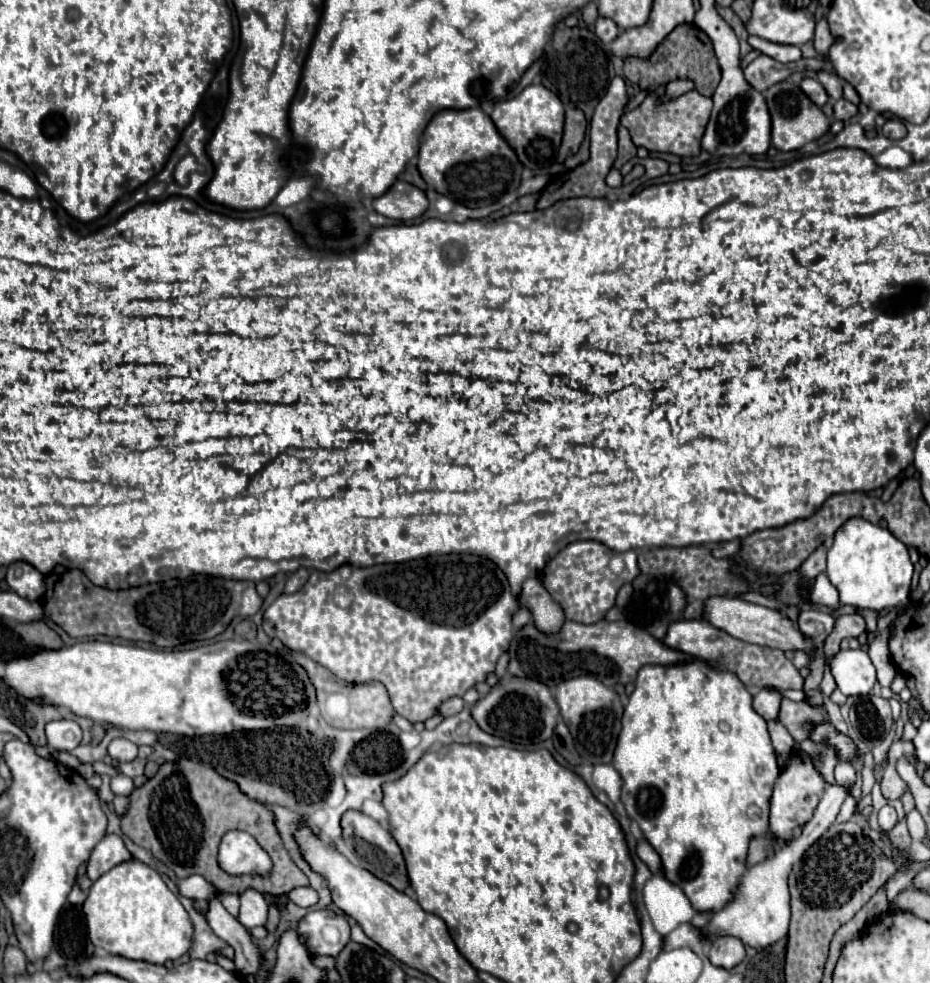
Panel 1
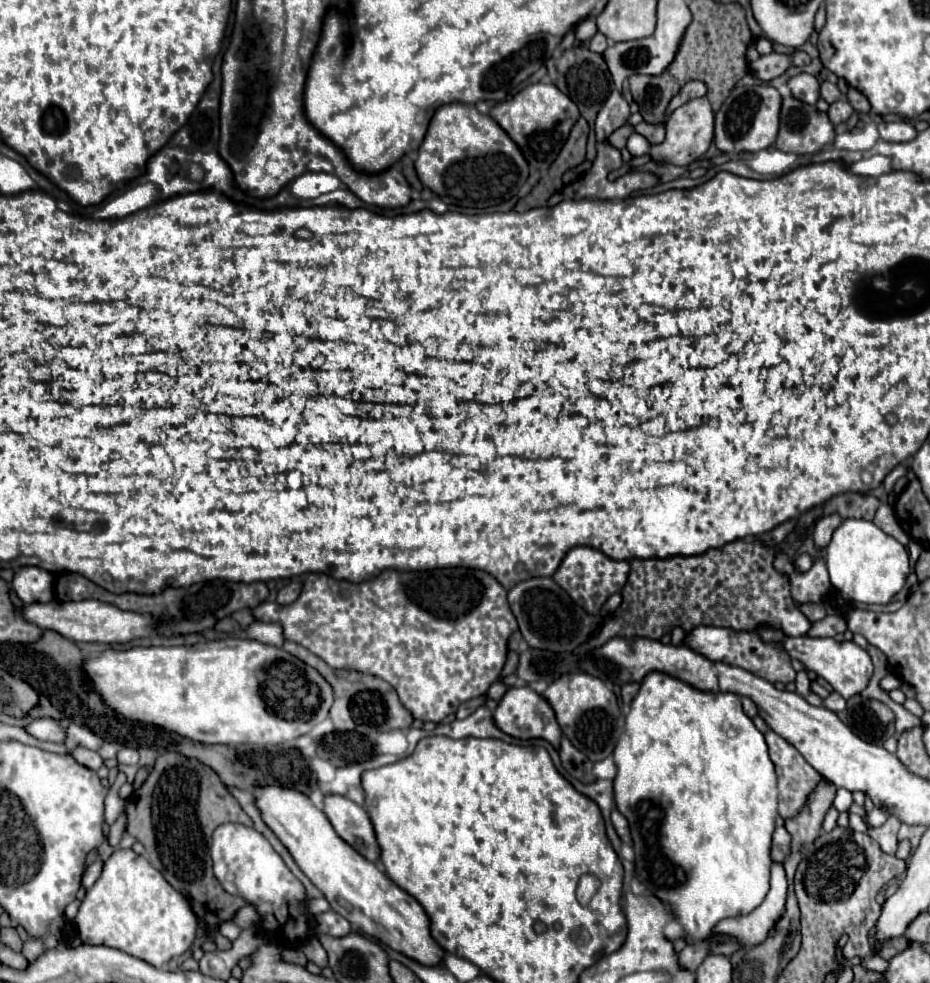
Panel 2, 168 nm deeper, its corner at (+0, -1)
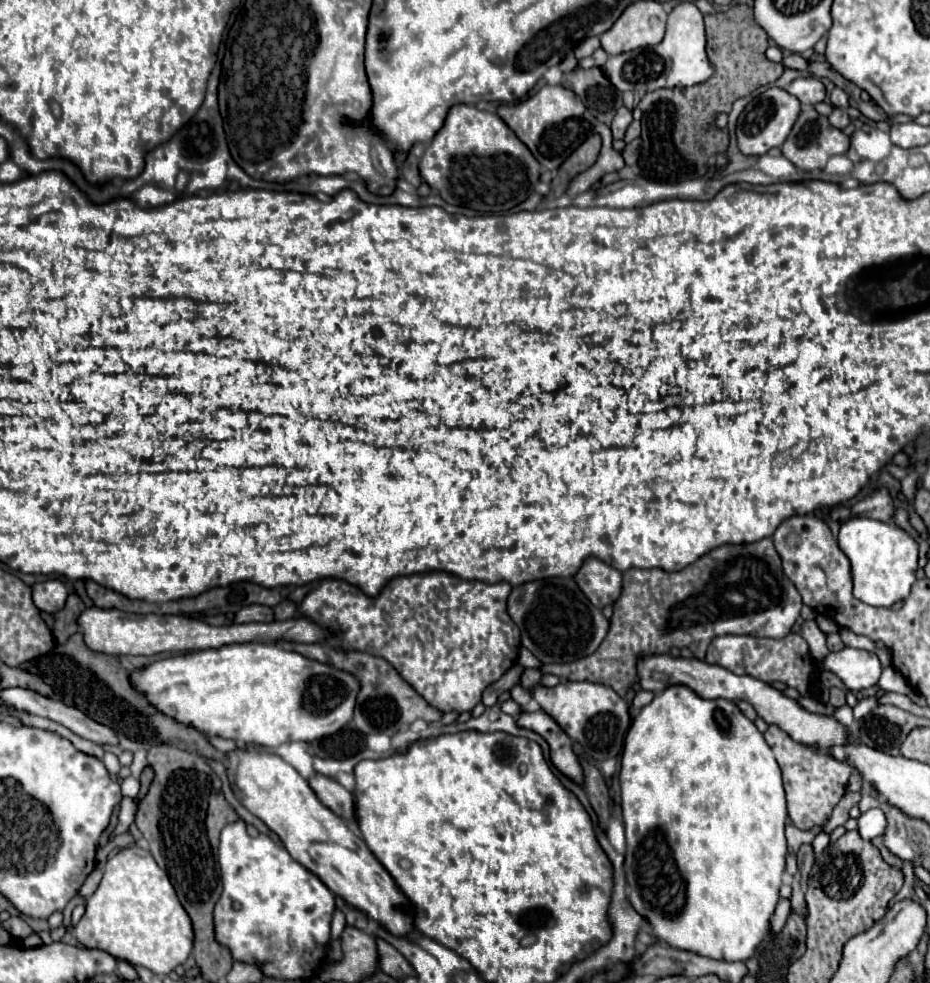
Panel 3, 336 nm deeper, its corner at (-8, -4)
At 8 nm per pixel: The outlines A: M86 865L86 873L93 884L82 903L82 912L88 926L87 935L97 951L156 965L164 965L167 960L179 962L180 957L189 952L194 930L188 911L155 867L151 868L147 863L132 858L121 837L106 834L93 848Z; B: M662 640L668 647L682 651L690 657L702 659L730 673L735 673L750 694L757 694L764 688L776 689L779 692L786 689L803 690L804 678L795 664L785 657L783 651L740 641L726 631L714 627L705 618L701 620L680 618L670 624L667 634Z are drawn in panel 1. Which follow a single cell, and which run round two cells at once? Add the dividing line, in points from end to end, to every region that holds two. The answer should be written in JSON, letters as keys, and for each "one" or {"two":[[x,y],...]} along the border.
{"A":{"two":[[132,858],[118,862],[93,882]]},"B":"one"}

